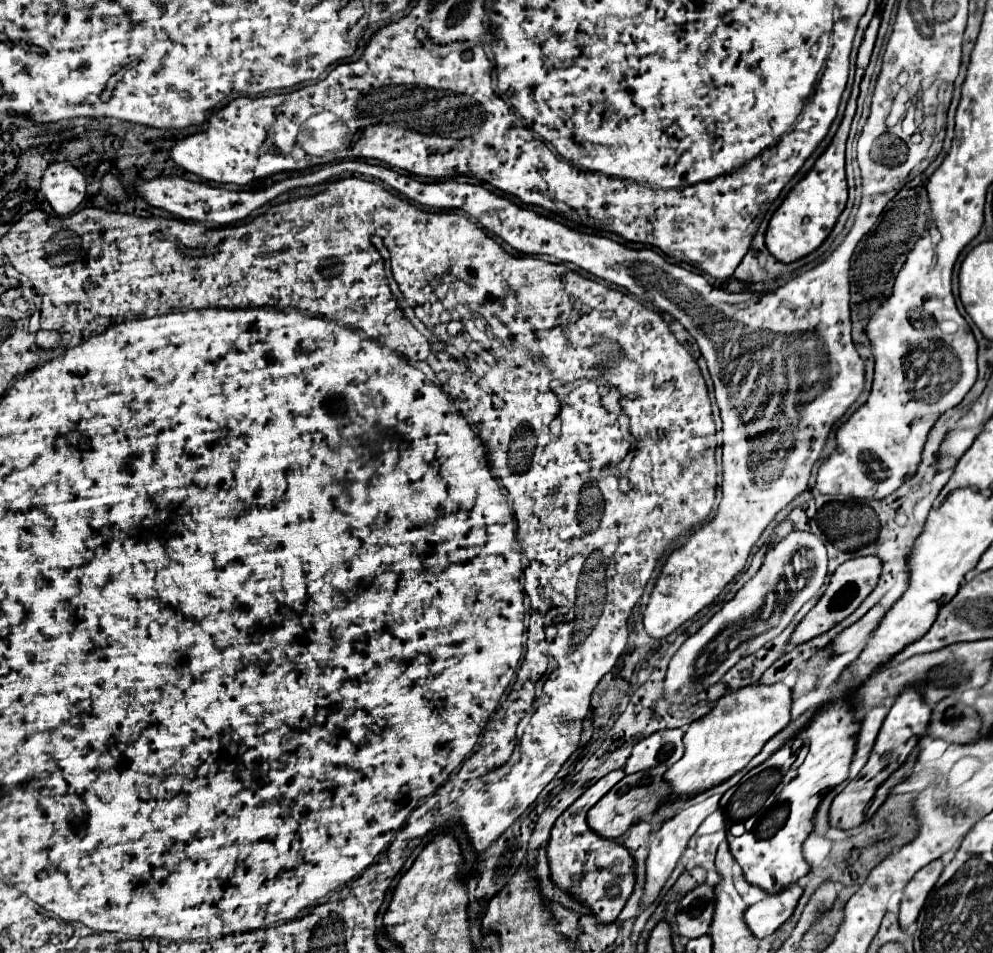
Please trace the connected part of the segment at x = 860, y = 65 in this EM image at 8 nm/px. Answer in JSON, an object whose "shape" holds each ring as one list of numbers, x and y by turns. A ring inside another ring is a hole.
{"shape":[[873,17,867,31,865,31,865,37,863,37,863,43,859,47,859,55,857,55,857,73,855,73,855,81,861,81,863,73,865,73,865,67,871,59,871,51,873,51,873,45,875,45,875,39,877,39,877,29,879,29,879,17]]}

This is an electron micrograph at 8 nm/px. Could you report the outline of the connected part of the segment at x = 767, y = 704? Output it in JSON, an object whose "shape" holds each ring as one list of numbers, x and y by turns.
{"shape":[[783,683,749,685,737,693,729,693,729,697,721,697,709,717,689,725,689,731,683,737,685,755,663,775,663,779,669,781,669,795,651,815,651,821,663,825,675,817,691,799,729,781,735,773,739,773,771,737,787,727,791,721,791,695,791,689]]}

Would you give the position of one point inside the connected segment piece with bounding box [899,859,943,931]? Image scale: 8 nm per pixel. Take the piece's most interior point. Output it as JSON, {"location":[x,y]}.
{"location":[914,895]}

